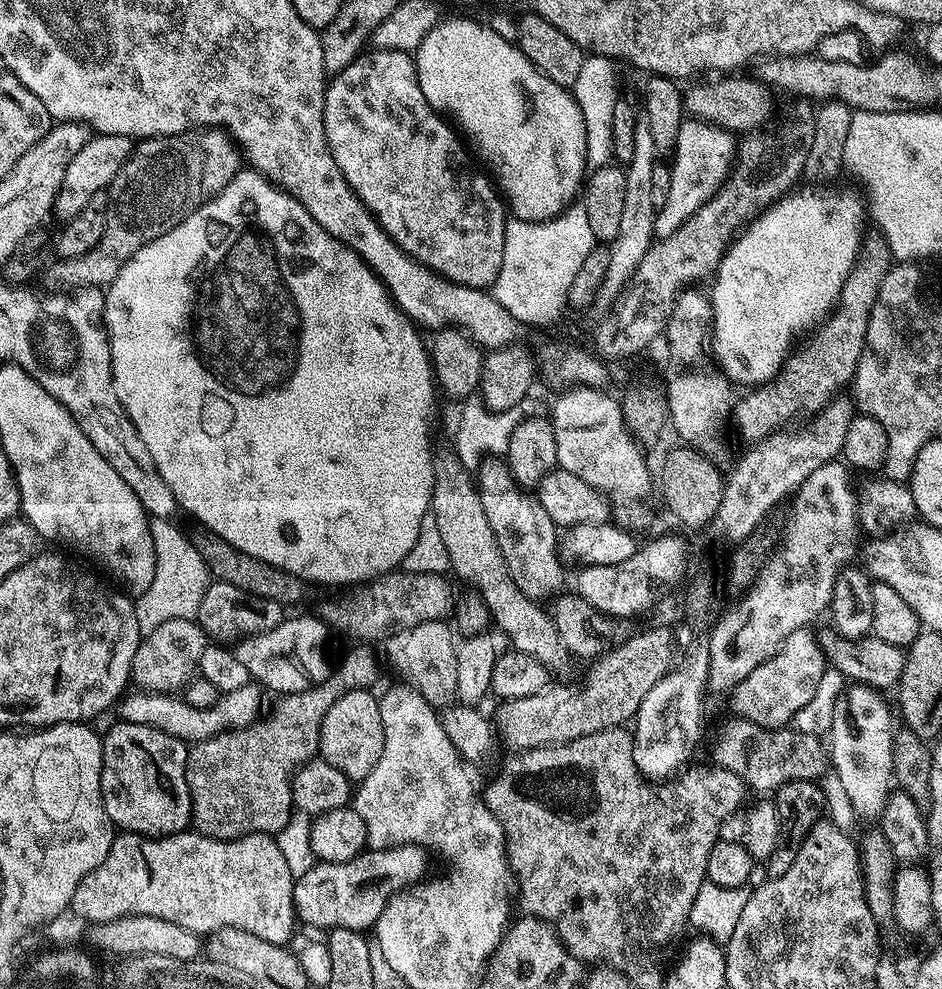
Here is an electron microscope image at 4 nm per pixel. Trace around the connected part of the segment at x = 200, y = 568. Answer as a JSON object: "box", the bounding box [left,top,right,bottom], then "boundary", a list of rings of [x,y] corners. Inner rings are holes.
{"box":[135,516,210,637],"boundary":[[[157,516],[149,519],[150,538],[154,538],[154,582],[150,582],[150,590],[146,594],[135,597],[136,617],[141,637],[146,637],[162,622],[170,622],[174,618],[190,620],[195,617],[198,606],[202,602],[202,594],[210,583],[210,573],[202,554],[195,543],[187,540],[172,520],[163,520]]]}

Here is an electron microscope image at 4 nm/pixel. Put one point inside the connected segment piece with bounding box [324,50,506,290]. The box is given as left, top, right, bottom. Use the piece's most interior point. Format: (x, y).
(401, 157)

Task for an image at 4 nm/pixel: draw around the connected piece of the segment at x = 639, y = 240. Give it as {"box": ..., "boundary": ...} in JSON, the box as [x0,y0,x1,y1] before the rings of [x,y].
{"box":[595,114,658,306],"boundary":[[[644,114],[637,115],[634,126],[634,158],[630,158],[626,165],[626,202],[622,209],[622,223],[618,234],[610,241],[610,267],[607,268],[606,278],[602,278],[602,286],[595,297],[605,306],[618,299],[630,282],[634,270],[638,270],[638,262],[642,262],[646,250],[654,243],[656,213],[650,202],[650,177],[654,175],[657,162],[658,153],[654,146],[654,137],[650,134],[650,122]]]}

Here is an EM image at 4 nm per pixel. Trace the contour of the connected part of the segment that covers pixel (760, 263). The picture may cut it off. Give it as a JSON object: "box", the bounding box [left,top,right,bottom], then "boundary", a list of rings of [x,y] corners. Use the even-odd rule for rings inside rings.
{"box":[710,182,866,386],"boundary":[[[808,182],[805,183],[805,185],[805,188],[800,188],[801,186],[793,187],[787,194],[781,196],[780,199],[775,200],[774,203],[769,204],[767,208],[763,209],[763,211],[729,243],[728,247],[724,250],[724,255],[720,257],[720,265],[716,267],[714,273],[714,279],[716,279],[716,281],[712,284],[712,292],[710,291],[710,299],[712,302],[710,352],[714,360],[720,363],[721,369],[719,368],[719,371],[723,373],[729,381],[735,382],[737,385],[740,383],[748,384],[744,386],[759,386],[775,380],[781,369],[784,368],[790,353],[793,351],[792,343],[794,343],[799,336],[806,335],[811,328],[814,328],[813,330],[819,329],[832,315],[834,309],[840,303],[840,295],[846,286],[848,275],[850,275],[852,269],[856,267],[858,257],[861,255],[861,253],[859,254],[860,239],[864,236],[864,220],[866,222],[866,204],[862,196],[859,196],[856,192],[851,192],[848,188],[830,188],[834,186],[829,186],[824,182]]]}

